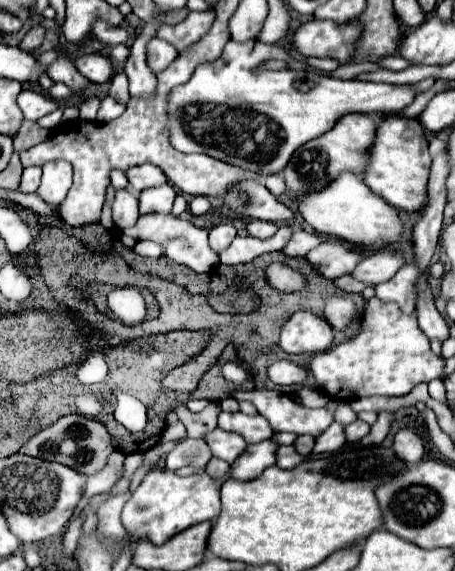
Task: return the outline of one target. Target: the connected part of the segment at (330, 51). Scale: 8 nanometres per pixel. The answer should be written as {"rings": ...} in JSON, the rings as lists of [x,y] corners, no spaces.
{"rings":[[[312,19],[302,23],[290,37],[288,47],[296,49],[304,59],[308,57],[334,57],[340,63],[352,59],[352,45],[360,29],[352,23],[334,23]]]}

